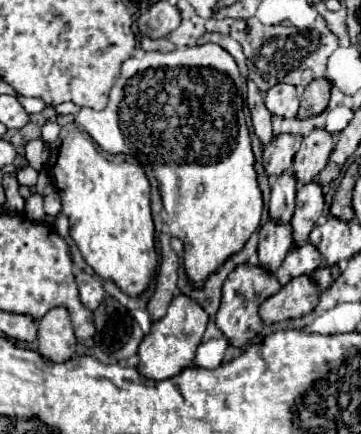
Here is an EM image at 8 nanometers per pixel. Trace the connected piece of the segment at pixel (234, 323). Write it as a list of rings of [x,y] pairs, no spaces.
[[[240,264],[234,272],[230,272],[230,276],[226,278],[226,282],[222,286],[222,304],[220,304],[220,310],[216,314],[216,324],[224,332],[224,336],[228,338],[228,342],[232,346],[244,346],[256,334],[260,334],[260,330],[264,328],[264,322],[258,316],[258,308],[268,296],[276,294],[280,288],[282,286],[278,284],[276,274],[262,268],[262,266]]]

